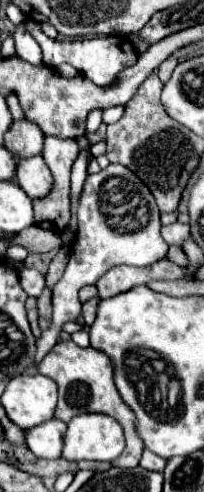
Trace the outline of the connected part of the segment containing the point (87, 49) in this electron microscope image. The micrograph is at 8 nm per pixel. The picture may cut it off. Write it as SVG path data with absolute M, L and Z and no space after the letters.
M108 35L108 37L94 37L94 39L76 39L76 41L52 41L52 61L48 61L48 65L58 67L62 63L70 63L72 67L78 69L80 75L88 77L92 83L96 85L110 85L118 73L130 65L134 65L134 61L138 59L138 53L134 51L132 43L126 37L116 37L116 35Z

